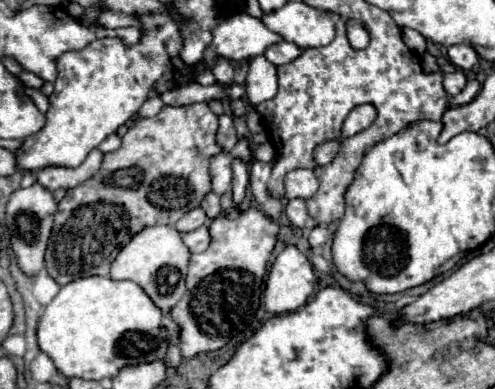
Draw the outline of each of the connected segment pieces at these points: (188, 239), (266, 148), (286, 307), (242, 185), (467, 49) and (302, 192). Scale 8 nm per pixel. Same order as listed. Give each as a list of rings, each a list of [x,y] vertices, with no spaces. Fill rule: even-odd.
[[[202,226],[202,228],[194,230],[194,232],[186,232],[186,234],[182,234],[182,240],[184,240],[184,244],[188,246],[188,250],[190,250],[192,254],[200,254],[200,252],[204,252],[204,250],[208,248],[208,244],[210,244],[208,226]]]
[[[260,144],[260,146],[256,146],[254,156],[256,156],[258,160],[262,160],[262,162],[272,162],[274,156],[276,156],[276,152],[274,152],[272,144]]]
[[[296,246],[284,248],[268,272],[264,290],[266,310],[272,314],[298,310],[314,292],[314,284],[316,276],[310,260]]]
[[[240,160],[232,162],[232,170],[234,170],[234,178],[232,178],[232,192],[234,192],[234,210],[230,212],[230,216],[238,216],[240,214],[240,204],[246,196],[246,188],[248,188],[248,166]]]
[[[454,44],[448,48],[448,58],[454,66],[458,68],[464,68],[464,70],[470,70],[476,62],[478,62],[478,54],[472,46],[468,44]]]
[[[296,168],[287,173],[284,178],[284,187],[287,200],[292,198],[310,198],[318,190],[318,180],[312,170]]]

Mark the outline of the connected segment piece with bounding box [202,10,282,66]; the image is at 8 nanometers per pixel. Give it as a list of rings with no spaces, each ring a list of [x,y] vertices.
[[[246,10],[230,12],[224,22],[212,32],[214,40],[206,48],[204,64],[212,66],[214,56],[224,56],[228,60],[246,60],[260,56],[272,44],[282,42],[282,36],[268,30],[262,18],[250,16]]]

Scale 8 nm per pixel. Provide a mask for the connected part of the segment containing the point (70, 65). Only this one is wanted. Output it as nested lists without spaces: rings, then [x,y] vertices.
[[[144,14],[140,16],[144,24],[144,34],[142,40],[128,48],[124,46],[118,38],[100,38],[88,44],[80,52],[66,52],[64,56],[58,58],[58,78],[54,82],[54,94],[50,96],[50,110],[46,126],[28,136],[18,154],[16,154],[16,164],[22,172],[36,172],[40,168],[50,168],[50,166],[64,166],[64,168],[76,168],[84,162],[88,152],[92,148],[98,148],[98,144],[114,134],[120,124],[126,124],[142,106],[142,102],[148,98],[152,84],[164,74],[166,66],[174,56],[178,56],[182,48],[182,36],[178,30],[178,22],[172,16],[166,14]]]

